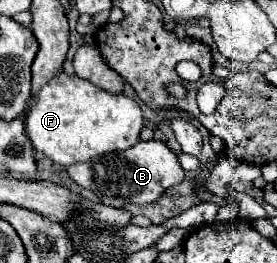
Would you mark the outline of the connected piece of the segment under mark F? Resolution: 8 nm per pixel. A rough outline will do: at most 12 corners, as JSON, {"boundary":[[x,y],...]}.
{"boundary":[[51,78],[23,120],[63,166],[139,142],[135,100]]}

